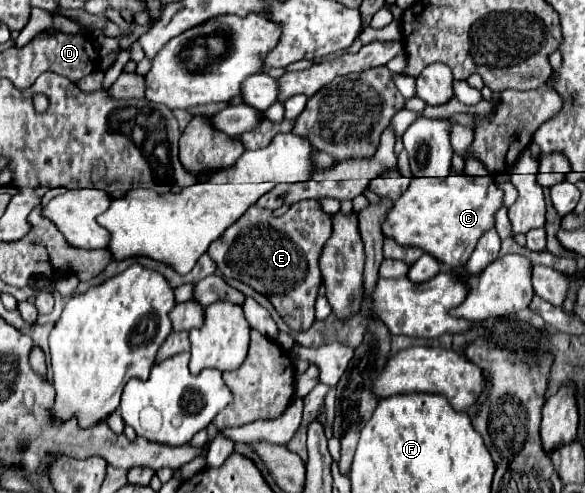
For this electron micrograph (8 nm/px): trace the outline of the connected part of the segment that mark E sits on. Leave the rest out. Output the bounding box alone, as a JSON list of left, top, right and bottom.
[208,199,332,331]

